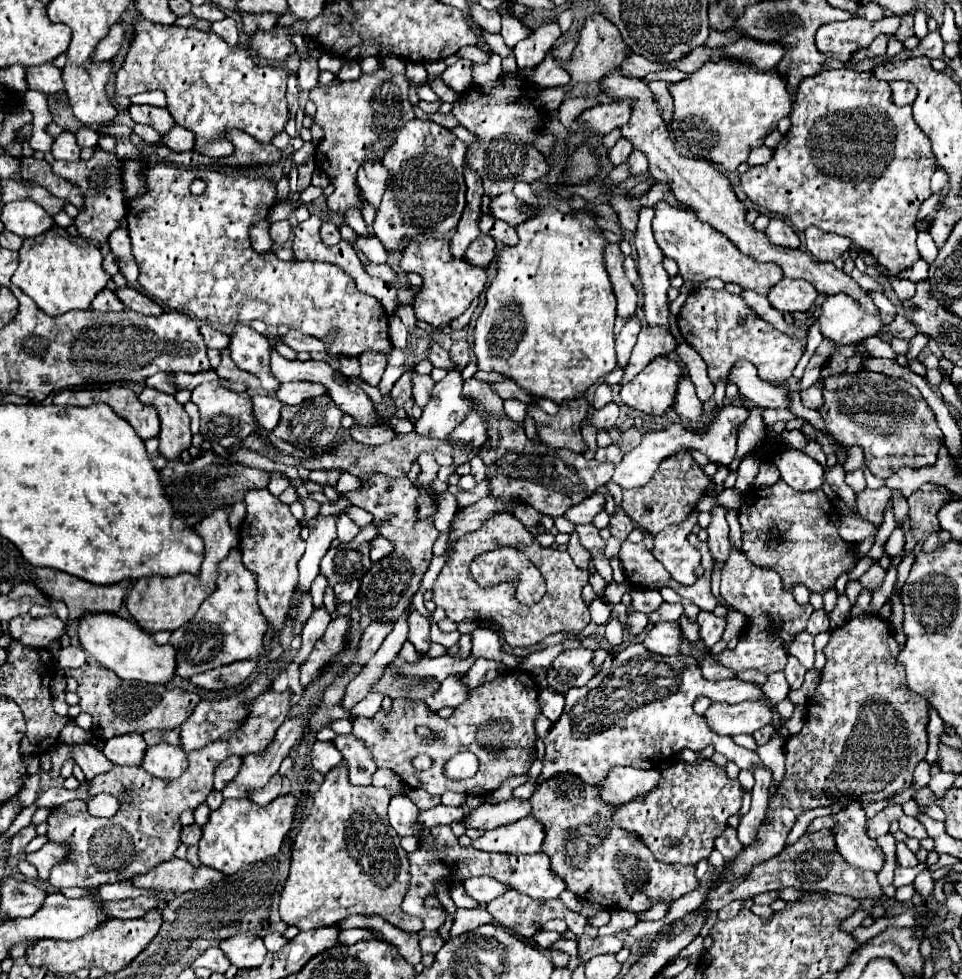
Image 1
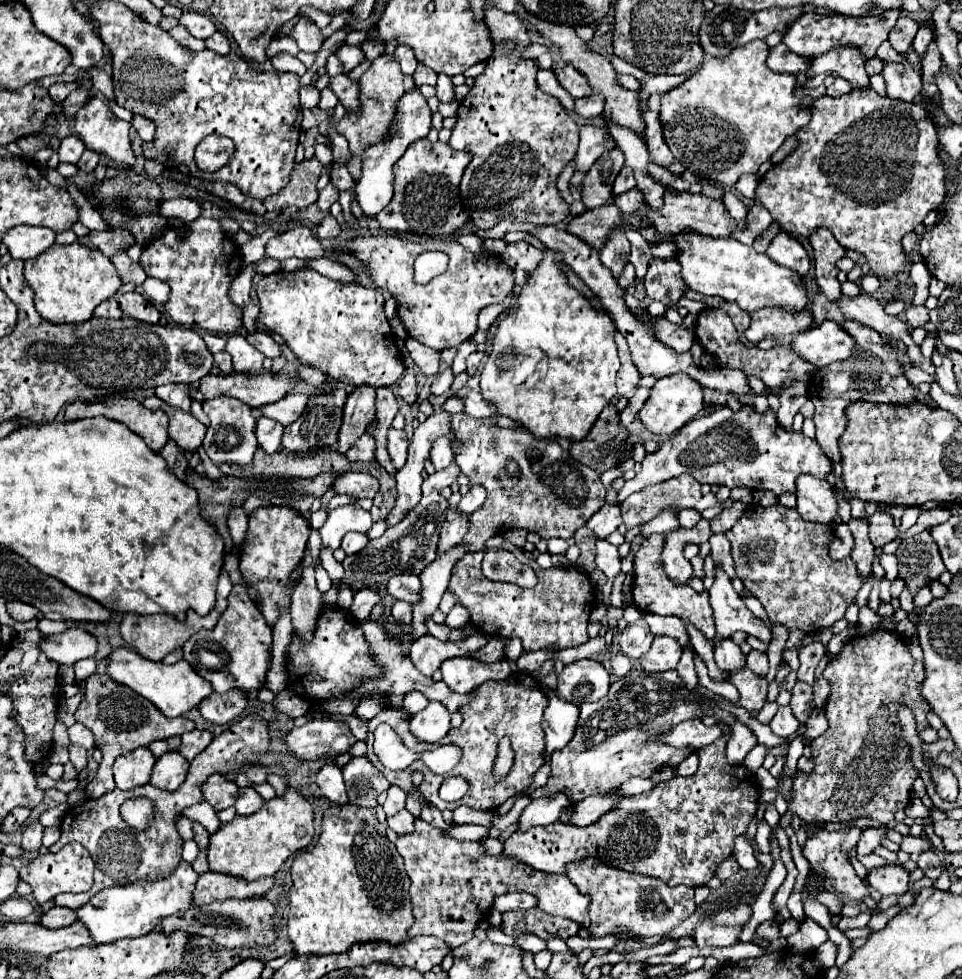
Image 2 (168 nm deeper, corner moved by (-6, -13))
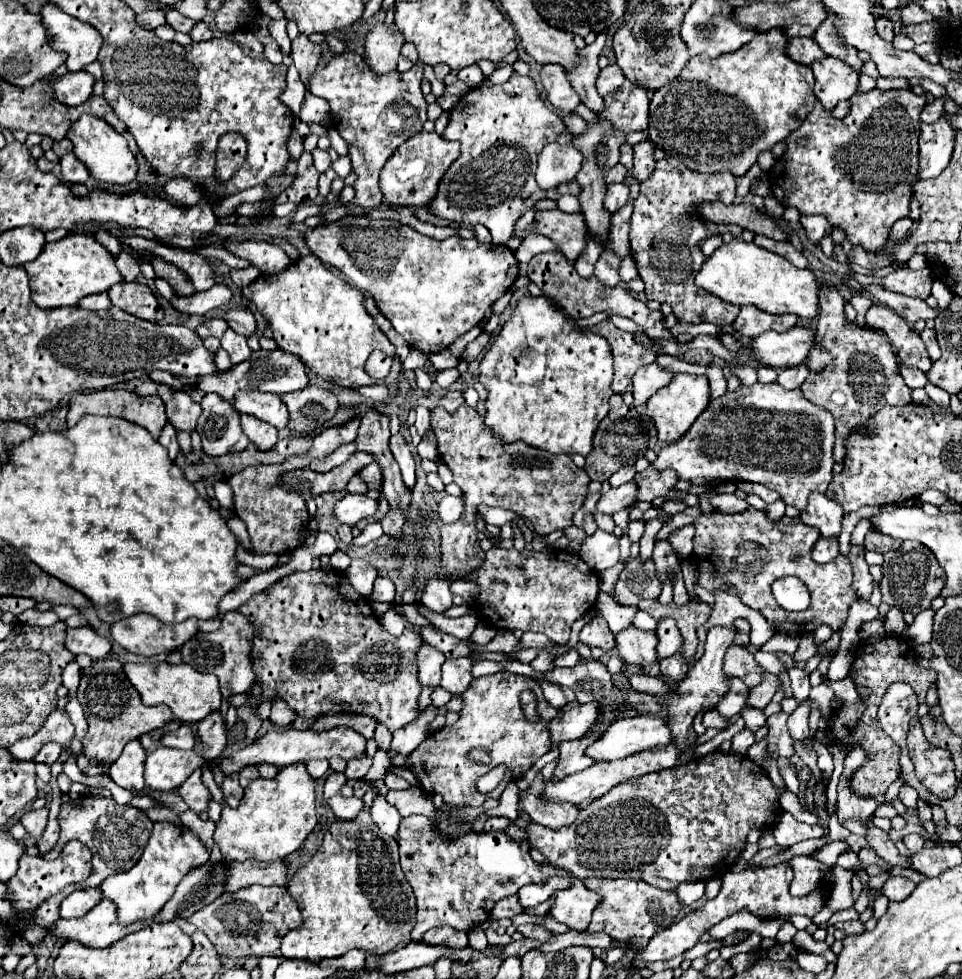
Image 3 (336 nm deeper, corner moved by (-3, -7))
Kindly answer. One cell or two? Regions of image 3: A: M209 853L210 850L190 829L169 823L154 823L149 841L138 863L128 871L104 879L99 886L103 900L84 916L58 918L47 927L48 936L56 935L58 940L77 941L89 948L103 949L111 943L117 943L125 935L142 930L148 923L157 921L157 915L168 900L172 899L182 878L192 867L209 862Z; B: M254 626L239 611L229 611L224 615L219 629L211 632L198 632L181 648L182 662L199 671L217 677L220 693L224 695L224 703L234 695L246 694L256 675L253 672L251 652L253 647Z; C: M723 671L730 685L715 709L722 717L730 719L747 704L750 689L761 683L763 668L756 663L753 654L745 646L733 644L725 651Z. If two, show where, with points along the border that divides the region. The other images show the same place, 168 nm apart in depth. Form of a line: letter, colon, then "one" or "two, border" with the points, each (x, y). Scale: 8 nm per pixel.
A: two, border (103, 900), (105, 898), (114, 905), (115, 917), (120, 924), (147, 923)
B: one
C: two, border (727, 676), (738, 677), (750, 688)

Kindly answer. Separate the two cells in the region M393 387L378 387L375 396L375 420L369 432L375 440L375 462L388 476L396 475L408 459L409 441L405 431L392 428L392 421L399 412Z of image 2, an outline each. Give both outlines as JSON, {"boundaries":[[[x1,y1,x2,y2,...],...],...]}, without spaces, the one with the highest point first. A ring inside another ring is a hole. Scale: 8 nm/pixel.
{"boundaries":[[[378,387,375,396,375,420,369,432,375,440,375,462,383,467,388,476,396,475,398,469,392,463,387,450,387,437,392,421,399,412,396,392,393,387]],[[390,428,387,437,387,450,392,463,395,464,397,469,401,469,408,459,409,441,405,431,398,431,397,429]]]}

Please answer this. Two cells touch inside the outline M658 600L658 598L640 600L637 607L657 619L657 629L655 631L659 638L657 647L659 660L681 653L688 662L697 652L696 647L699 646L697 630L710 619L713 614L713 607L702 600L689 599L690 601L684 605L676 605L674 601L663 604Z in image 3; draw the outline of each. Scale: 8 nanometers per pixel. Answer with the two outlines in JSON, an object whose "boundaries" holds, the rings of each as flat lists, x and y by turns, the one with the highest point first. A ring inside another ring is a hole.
{"boundaries":[[[658,598,640,600,637,607,652,615,654,619,671,618,676,621,683,638,681,654,688,662,699,646,697,630,710,619,713,607,702,600,689,599,690,601,684,605,676,605,674,601,663,604,658,600]],[[657,619,657,629,655,631,659,638,657,647,659,660,664,660,666,657,671,657,671,655,682,652,683,638,680,628,677,626,674,619]]]}

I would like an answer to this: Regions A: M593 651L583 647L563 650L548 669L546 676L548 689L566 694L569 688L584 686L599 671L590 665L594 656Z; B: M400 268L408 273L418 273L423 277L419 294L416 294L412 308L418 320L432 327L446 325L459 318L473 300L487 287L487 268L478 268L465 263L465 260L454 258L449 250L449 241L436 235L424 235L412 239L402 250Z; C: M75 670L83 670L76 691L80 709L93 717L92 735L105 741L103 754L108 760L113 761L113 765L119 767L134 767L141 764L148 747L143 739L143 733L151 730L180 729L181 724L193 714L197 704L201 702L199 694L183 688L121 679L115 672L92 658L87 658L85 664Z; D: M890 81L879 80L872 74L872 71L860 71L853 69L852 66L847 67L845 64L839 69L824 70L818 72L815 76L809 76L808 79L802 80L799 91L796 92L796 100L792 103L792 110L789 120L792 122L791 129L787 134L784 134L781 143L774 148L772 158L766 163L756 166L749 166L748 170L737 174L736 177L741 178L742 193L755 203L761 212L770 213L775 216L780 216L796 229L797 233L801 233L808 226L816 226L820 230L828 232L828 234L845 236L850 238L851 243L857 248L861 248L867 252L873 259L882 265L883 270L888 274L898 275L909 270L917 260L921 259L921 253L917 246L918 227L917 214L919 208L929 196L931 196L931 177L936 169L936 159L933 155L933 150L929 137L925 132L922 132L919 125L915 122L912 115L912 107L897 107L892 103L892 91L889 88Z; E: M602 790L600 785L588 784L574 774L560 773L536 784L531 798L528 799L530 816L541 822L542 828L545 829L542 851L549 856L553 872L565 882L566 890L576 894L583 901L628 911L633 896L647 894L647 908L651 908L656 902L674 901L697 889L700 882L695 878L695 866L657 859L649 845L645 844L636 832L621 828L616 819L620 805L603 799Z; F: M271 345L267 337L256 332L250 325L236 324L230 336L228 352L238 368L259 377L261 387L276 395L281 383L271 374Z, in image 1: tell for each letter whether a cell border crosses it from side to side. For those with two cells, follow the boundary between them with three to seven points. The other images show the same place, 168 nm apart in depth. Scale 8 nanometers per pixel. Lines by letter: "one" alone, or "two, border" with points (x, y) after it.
A: one
B: one
C: two, border (141, 735), (130, 732), (112, 735), (105, 741)
D: one
E: one
F: one

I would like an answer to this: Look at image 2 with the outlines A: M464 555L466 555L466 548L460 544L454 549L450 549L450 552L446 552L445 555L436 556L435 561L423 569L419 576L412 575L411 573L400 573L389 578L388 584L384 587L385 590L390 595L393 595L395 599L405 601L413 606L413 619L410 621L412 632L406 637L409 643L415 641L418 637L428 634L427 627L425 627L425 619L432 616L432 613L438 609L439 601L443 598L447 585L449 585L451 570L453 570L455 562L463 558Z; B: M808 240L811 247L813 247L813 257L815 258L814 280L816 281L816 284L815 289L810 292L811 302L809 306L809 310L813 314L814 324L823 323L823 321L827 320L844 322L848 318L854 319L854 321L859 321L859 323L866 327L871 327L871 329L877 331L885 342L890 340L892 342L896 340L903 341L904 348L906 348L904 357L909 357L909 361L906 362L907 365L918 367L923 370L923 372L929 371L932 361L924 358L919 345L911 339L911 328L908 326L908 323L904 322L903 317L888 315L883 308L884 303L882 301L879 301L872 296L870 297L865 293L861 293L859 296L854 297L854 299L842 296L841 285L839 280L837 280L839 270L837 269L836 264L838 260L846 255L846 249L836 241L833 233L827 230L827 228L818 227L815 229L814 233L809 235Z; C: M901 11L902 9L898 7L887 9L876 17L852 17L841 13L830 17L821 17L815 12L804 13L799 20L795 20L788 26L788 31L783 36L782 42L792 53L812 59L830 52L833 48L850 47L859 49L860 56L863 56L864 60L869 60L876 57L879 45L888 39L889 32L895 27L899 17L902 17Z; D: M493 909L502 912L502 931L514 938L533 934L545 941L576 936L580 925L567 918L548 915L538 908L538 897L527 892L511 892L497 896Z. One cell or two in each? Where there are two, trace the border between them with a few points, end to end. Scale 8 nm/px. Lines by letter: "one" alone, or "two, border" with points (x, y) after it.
A: two, border (419, 576), (421, 590), (418, 601), (412, 604)
B: two, border (815, 287), (832, 301), (837, 302), (841, 295)
C: one
D: two, border (537, 906), (535, 905), (525, 910), (505, 911), (503, 913)

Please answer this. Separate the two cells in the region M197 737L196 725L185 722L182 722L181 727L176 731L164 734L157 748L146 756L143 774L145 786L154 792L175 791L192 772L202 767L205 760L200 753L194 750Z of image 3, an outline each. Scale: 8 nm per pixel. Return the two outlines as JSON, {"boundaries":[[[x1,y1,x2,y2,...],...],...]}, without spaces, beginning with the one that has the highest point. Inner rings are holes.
{"boundaries":[[[182,722,176,731,163,735,159,744,181,750,194,750,197,741,196,725]],[[158,744,146,756,143,774,145,786,154,792,175,791,204,762,204,758,195,750,181,750]]]}

